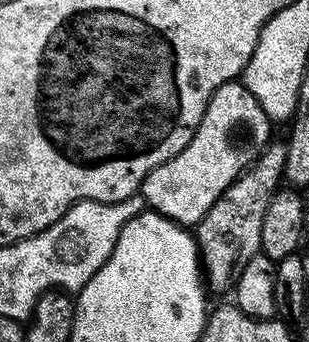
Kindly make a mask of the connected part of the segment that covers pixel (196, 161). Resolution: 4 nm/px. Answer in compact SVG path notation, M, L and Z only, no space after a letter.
M241 81L226 82L208 100L204 116L188 144L179 154L169 158L164 164L152 168L148 176L142 181L140 187L141 197L145 198L146 205L151 211L163 214L169 221L182 228L197 227L198 221L216 204L216 200L239 178L249 166L253 164L258 155L270 145L272 123L270 118L260 108L260 100L248 92Z

